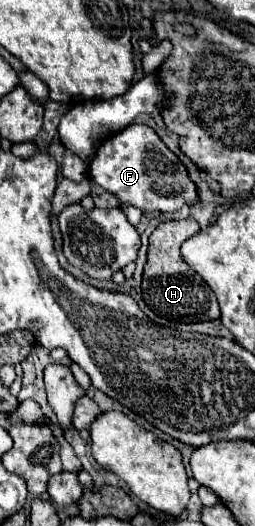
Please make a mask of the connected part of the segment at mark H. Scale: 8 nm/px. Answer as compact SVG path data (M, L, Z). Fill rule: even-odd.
M195 219L185 221L167 221L161 223L149 237L149 251L147 251L147 265L143 273L143 301L147 307L171 321L181 323L197 323L197 321L209 321L219 319L219 305L213 295L213 291L207 287L203 279L193 279L193 271L187 267L187 263L181 259L181 245L185 239L197 235L199 223Z

